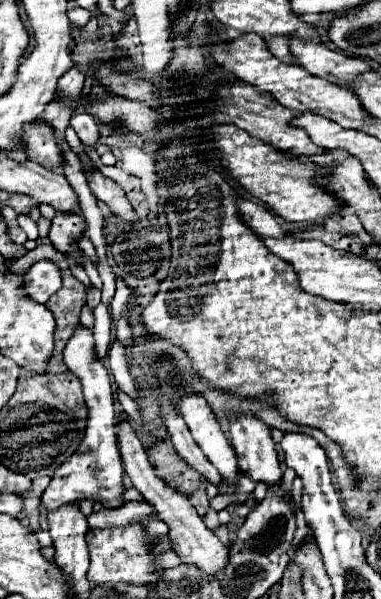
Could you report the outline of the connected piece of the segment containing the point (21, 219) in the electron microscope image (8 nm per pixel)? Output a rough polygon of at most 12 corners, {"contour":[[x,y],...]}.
{"contour":[[18,215],[18,225],[28,239],[38,239],[38,229],[28,215]]}

